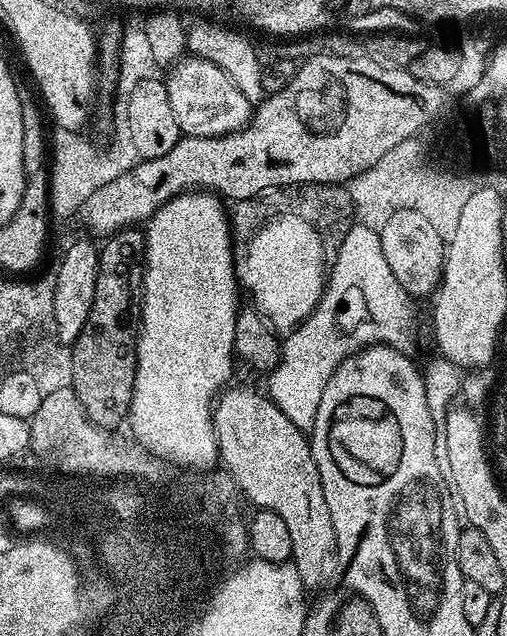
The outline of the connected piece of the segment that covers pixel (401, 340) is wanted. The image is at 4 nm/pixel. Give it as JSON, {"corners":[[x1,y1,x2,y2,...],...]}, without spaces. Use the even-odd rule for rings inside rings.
{"corners":[[354,224,336,249,327,274,324,294,317,306,296,329,284,335,281,363,268,375,267,397,295,428,312,431,315,412,323,400,327,380,343,360,367,346,393,346,408,351,413,342,413,306,411,297,391,272,383,256,380,233]]}

